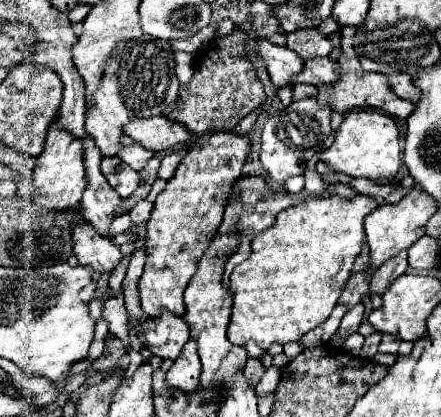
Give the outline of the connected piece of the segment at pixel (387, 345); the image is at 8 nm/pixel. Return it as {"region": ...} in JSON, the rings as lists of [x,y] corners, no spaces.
{"region":[[[383,334],[383,338],[381,338],[381,344],[379,344],[379,352],[383,352],[383,354],[397,354],[399,342],[401,342],[399,338]]]}

